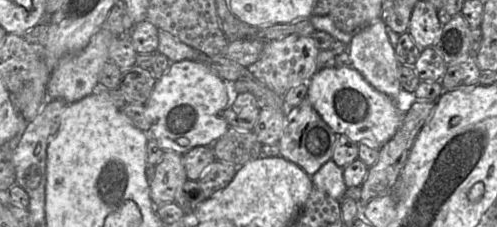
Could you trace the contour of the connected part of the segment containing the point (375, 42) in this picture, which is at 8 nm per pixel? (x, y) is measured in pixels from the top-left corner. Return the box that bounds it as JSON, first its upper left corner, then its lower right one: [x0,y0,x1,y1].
[347,18,401,102]

